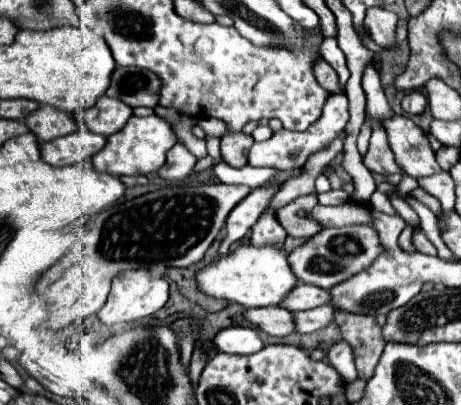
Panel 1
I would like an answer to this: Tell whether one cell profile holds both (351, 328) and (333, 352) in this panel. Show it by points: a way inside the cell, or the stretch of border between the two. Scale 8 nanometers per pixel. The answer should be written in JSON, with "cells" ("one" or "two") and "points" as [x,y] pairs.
{"cells":"two","points":[[342,338],[348,340],[348,343],[351,344],[353,348],[355,348],[355,364],[356,369],[358,370],[359,378]]}

